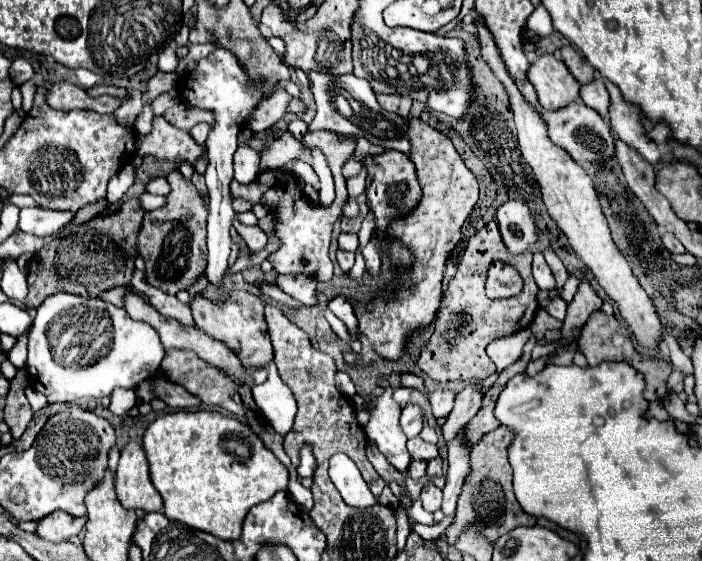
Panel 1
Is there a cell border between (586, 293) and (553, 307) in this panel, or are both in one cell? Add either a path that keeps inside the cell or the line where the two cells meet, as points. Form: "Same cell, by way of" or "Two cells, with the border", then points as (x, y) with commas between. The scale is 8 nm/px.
Two cells, with the border (563, 322), (566, 318), (568, 303)

